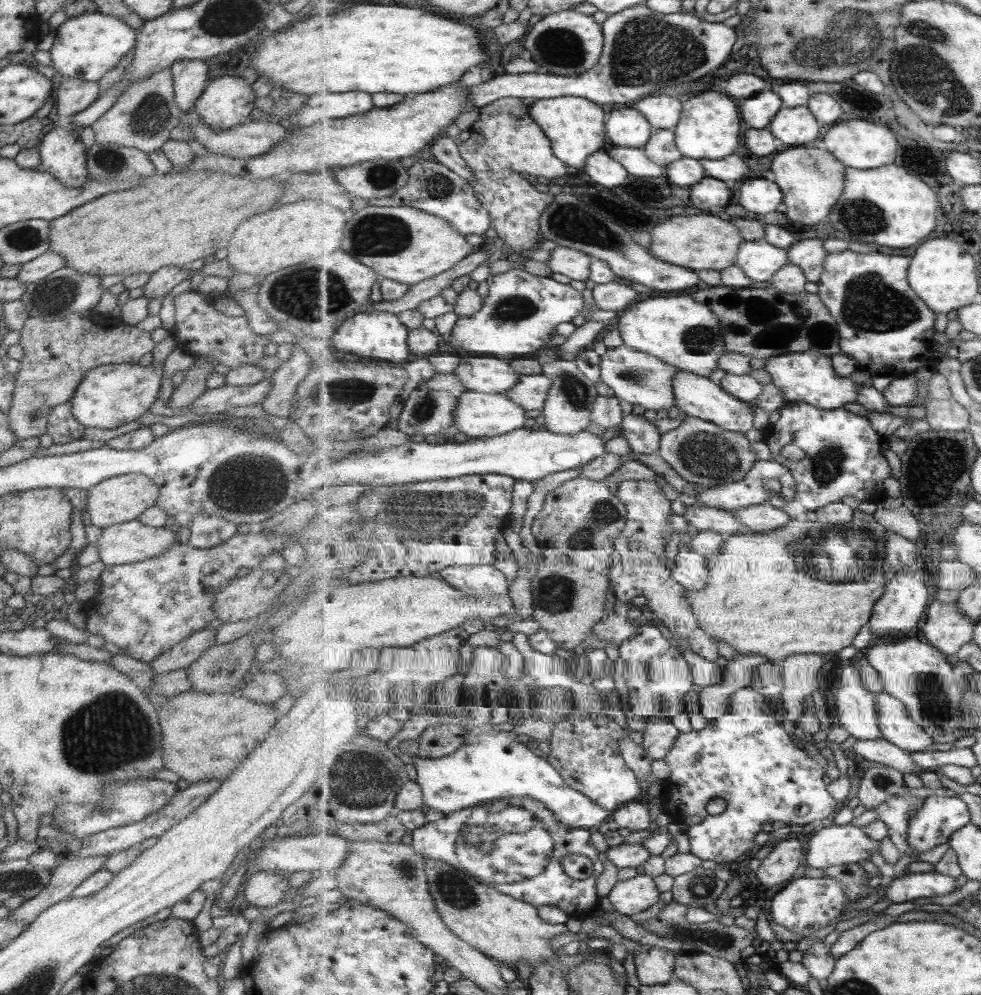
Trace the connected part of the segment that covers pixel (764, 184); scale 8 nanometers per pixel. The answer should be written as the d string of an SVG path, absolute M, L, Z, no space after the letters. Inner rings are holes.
M765 178L749 180L740 190L739 206L747 208L749 214L771 214L783 212L779 206L783 204L783 191L775 182Z

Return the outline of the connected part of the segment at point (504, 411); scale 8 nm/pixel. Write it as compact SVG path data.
M467 391L459 399L454 410L454 426L468 438L501 436L525 426L526 409L515 404L506 394L485 394L482 392Z

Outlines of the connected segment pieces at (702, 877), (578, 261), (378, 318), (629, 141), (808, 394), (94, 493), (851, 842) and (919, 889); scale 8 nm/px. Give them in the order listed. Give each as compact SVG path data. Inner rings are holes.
M699 867L675 877L672 900L682 905L697 904L705 908L717 902L726 886L727 883L717 878L713 869Z
M559 245L551 251L546 266L552 272L564 274L573 280L585 281L590 278L591 265L596 257L581 250Z
M383 311L362 312L356 314L355 317L349 317L339 329L332 332L332 348L335 354L343 357L387 361L403 365L403 360L407 360L412 354L408 343L410 331L398 314Z
M633 106L611 112L606 120L610 146L639 148L646 146L655 134L655 128Z
M820 350L807 352L793 352L767 359L764 370L772 377L772 383L781 389L787 402L807 403L822 409L836 409L845 406L848 402L856 402L858 390L857 385L849 377L839 376L833 370L833 360L830 355Z
M122 474L102 480L86 489L86 508L89 522L97 528L107 528L110 524L119 524L136 519L140 512L156 504L158 488L152 480L141 474Z
M853 824L833 825L809 834L805 839L806 865L825 871L830 866L869 860L869 850L879 848L862 828Z
M937 872L907 873L889 883L886 893L880 900L887 899L893 903L906 903L915 898L935 898L947 896L957 890L957 878Z

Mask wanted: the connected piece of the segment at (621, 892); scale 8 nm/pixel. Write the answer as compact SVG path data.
M635 875L618 881L607 896L615 911L630 915L644 912L649 906L659 902L658 885L651 876Z

